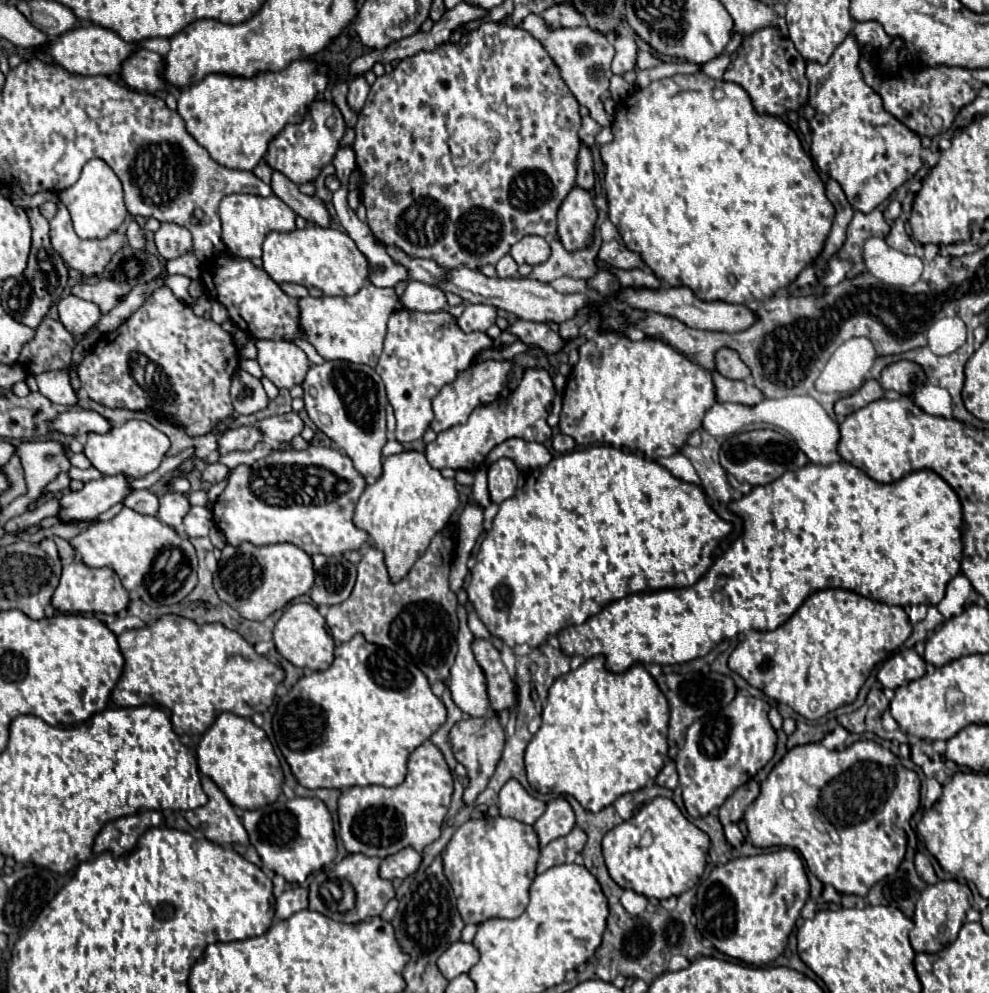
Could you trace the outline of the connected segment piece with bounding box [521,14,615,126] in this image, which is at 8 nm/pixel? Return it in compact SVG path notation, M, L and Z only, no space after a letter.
M531 14L531 18L525 18L521 28L527 30L533 38L537 38L545 46L545 50L561 70L561 78L565 80L565 84L569 86L577 102L589 108L591 118L597 120L601 126L611 126L611 118L601 104L601 94L609 90L611 60L615 56L613 44L607 42L607 38L603 38L601 34L595 34L595 30L587 30L587 26L567 28L567 30L547 30L543 18L537 14Z

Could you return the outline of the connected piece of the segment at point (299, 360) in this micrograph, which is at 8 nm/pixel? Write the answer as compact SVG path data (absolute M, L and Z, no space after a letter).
M257 340L259 348L259 366L263 370L263 376L269 378L277 388L293 388L303 382L309 360L307 354L285 340Z

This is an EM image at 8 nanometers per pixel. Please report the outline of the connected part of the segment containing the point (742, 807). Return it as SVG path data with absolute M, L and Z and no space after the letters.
M755 780L743 784L719 808L718 818L723 826L738 822L744 816L747 806L759 796L759 784Z

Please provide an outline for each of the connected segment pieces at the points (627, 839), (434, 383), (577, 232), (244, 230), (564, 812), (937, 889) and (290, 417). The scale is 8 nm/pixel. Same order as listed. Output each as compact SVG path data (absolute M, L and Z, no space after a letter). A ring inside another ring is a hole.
M653 798L643 804L629 820L609 830L603 838L603 856L609 876L621 888L657 900L679 896L693 888L705 870L707 850L707 834L691 824L669 798Z
M395 310L387 324L385 348L377 364L377 374L383 378L387 388L387 400L395 410L397 442L419 440L433 420L431 400L439 394L445 384L457 380L457 374L467 370L477 352L491 348L493 340L485 332L465 334L457 318L447 310L433 314Z
M575 186L563 200L557 214L559 240L569 252L577 252L591 244L593 228L597 222L597 210L593 206L591 194Z
M231 194L219 204L219 214L223 222L223 242L233 256L239 258L259 258L261 244L269 232L291 232L295 228L295 212L277 196L255 196L255 194Z
M565 798L551 800L543 816L533 824L541 846L547 846L551 840L559 836L567 836L573 826L575 826L575 814Z
M955 880L939 881L934 885L927 885L921 891L915 906L913 922L915 928L911 930L911 946L915 952L937 952L947 942L951 942L961 926L966 922L967 911L972 907L972 893L967 885ZM939 932L939 934L937 934Z
M287 412L287 414L279 414L279 416L257 420L257 428L269 440L289 442L293 436L301 434L303 420L299 418L297 412Z

